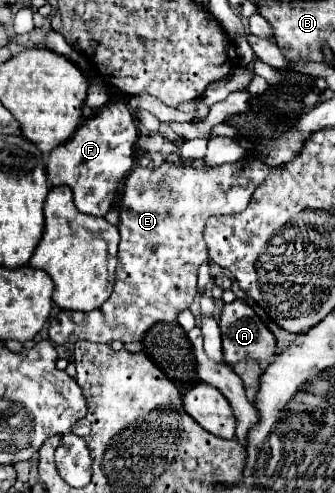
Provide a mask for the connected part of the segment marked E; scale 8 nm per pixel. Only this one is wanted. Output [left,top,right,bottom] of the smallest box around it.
[48,155,268,345]

